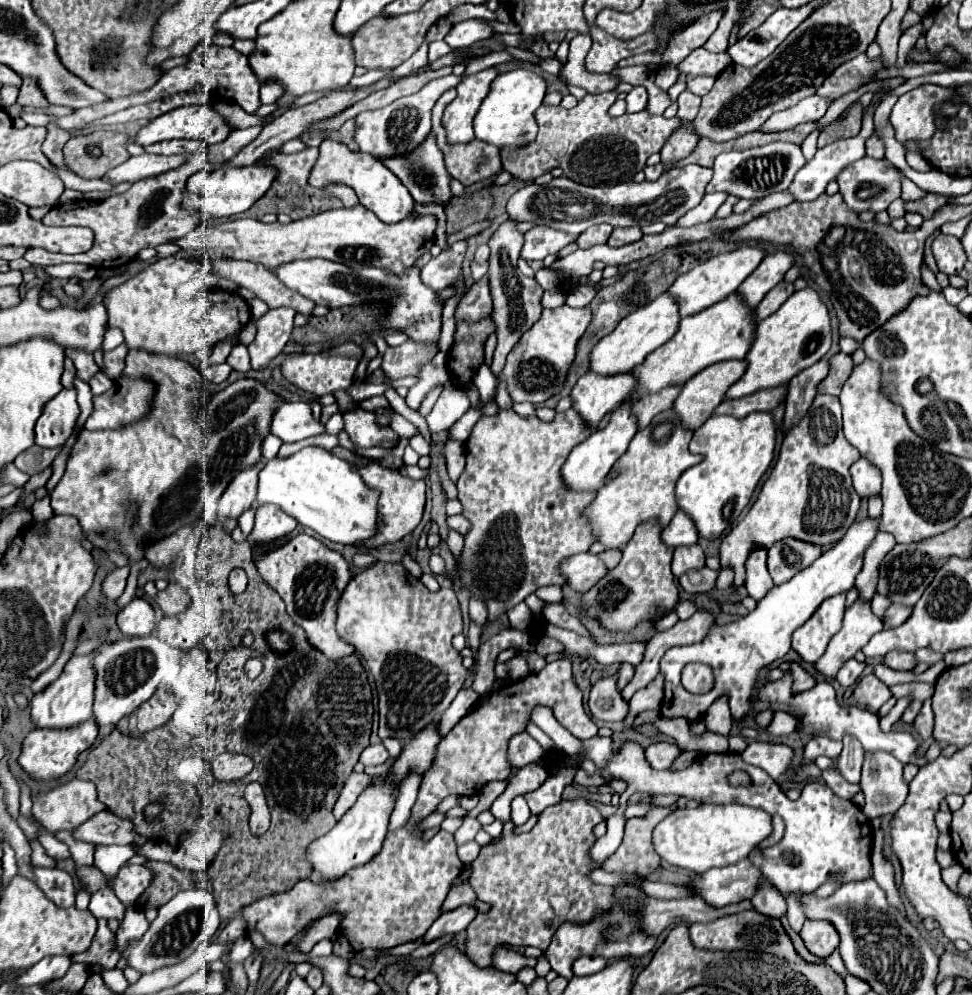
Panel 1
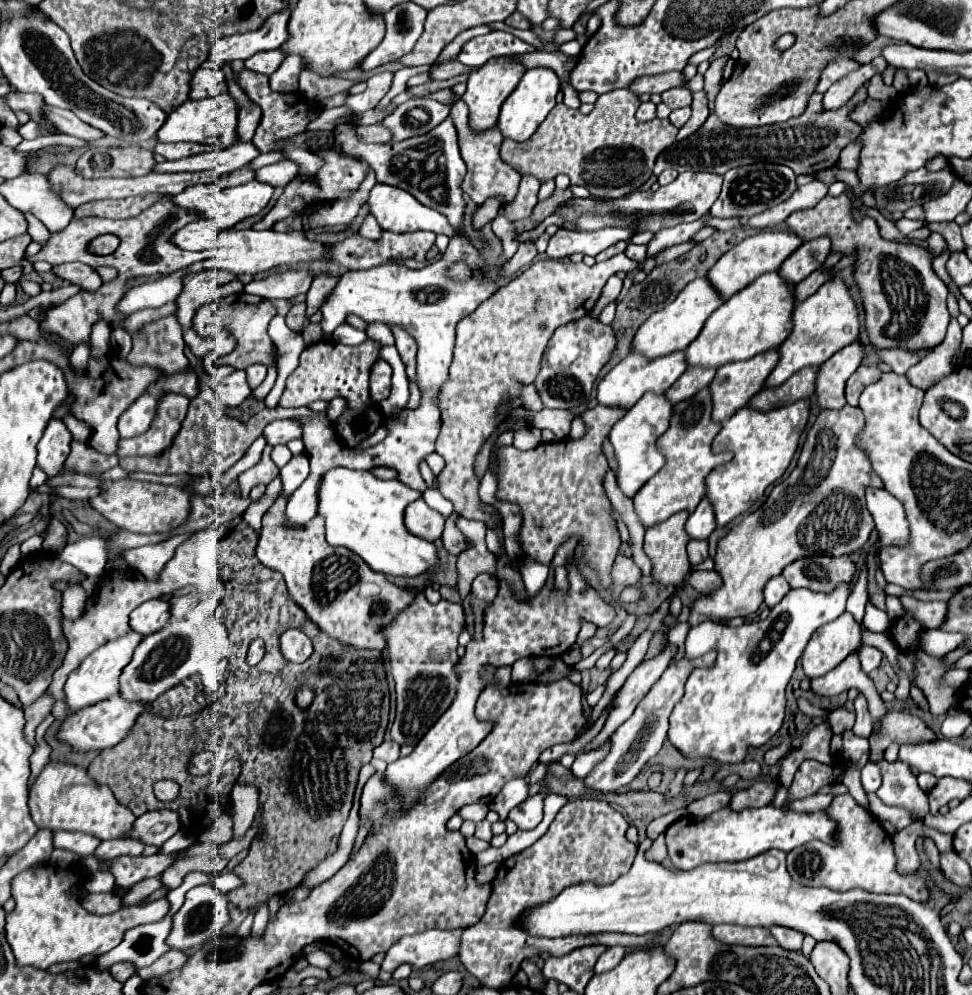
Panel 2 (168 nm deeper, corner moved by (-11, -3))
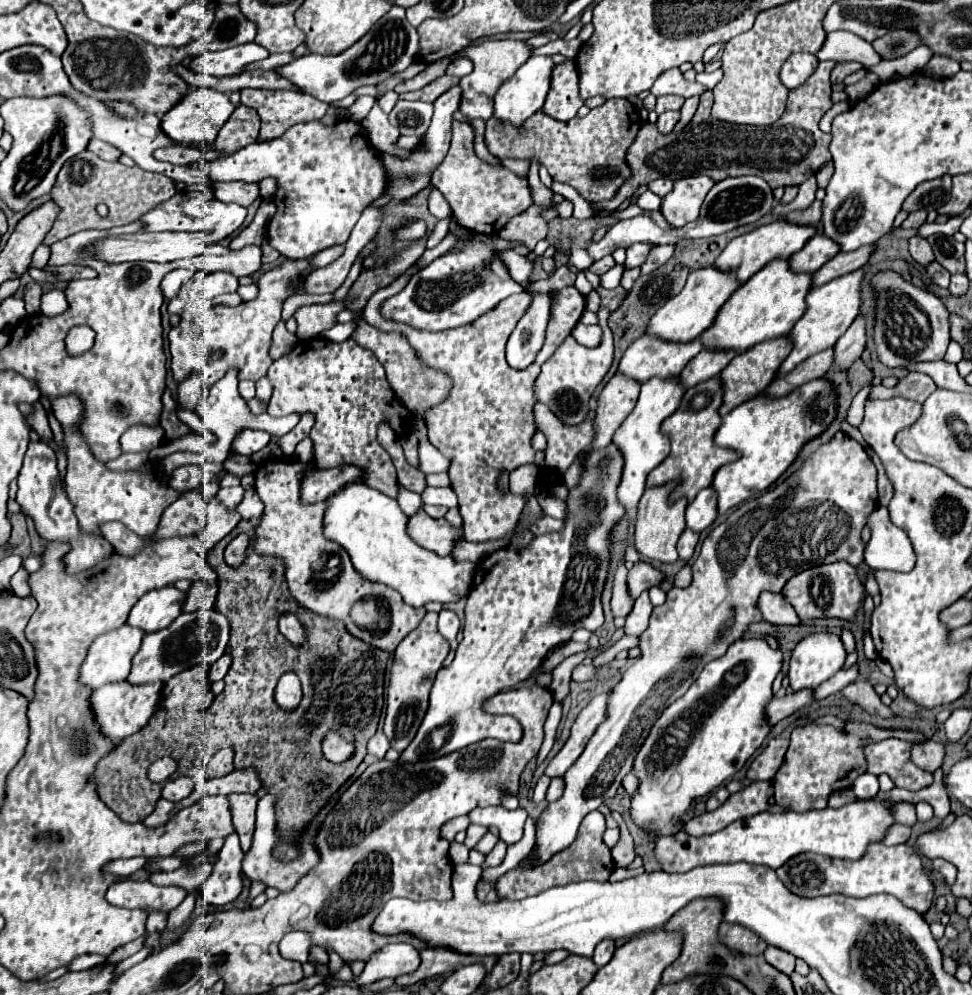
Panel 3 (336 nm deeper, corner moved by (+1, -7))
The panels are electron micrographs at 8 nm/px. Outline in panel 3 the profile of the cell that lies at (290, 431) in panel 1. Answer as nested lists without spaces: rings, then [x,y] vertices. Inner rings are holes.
[[[244,429],[242,435],[236,437],[232,447],[238,455],[252,455],[252,453],[264,449],[268,445],[268,441],[270,441],[268,433],[256,431],[256,429]]]

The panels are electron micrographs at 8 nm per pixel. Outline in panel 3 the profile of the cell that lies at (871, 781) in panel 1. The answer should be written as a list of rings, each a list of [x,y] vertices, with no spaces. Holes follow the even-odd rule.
[[[802,689],[802,691],[796,691],[796,693],[790,693],[782,699],[772,699],[770,701],[770,707],[766,707],[766,715],[770,719],[770,723],[778,723],[780,719],[792,715],[794,711],[802,709],[802,707],[808,707],[812,705],[816,699],[814,699],[814,689]]]

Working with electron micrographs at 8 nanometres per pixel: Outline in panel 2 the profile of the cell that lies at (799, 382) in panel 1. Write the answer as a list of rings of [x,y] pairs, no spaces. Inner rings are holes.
[[[856,339],[854,343],[846,345],[842,351],[834,353],[832,359],[828,359],[816,381],[816,395],[820,401],[820,407],[824,409],[842,409],[846,405],[844,387],[850,375],[860,367],[864,357],[862,341]]]

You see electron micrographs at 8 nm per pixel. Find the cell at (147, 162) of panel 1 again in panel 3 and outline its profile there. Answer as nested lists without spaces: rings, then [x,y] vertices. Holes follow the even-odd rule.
[[[340,119],[336,125],[322,125],[320,121],[310,123],[298,123],[290,127],[282,137],[264,141],[264,143],[252,143],[246,145],[232,155],[224,155],[216,161],[204,161],[192,163],[192,169],[206,169],[212,181],[262,181],[264,177],[276,177],[278,179],[278,191],[274,195],[274,201],[278,205],[276,219],[270,225],[268,243],[278,249],[282,255],[290,259],[306,259],[314,255],[316,251],[328,249],[332,245],[346,243],[352,227],[360,219],[362,209],[382,195],[382,169],[378,163],[378,151],[372,147],[368,133],[364,127],[352,119]]]

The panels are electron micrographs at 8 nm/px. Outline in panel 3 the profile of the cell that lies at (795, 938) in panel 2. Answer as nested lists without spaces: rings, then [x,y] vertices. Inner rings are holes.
[[[770,945],[770,947],[764,951],[764,957],[766,957],[766,961],[768,961],[770,965],[778,967],[778,971],[782,971],[782,973],[786,973],[786,975],[790,975],[790,973],[794,971],[794,961],[796,961],[796,957],[790,955],[788,951],[782,951],[782,949]]]

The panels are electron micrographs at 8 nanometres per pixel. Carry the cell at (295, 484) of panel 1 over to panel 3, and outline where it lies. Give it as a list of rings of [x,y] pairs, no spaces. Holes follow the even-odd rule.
[[[350,481],[326,499],[324,537],[346,549],[354,569],[362,577],[396,589],[412,607],[422,607],[428,601],[458,601],[468,593],[476,565],[454,563],[450,557],[440,557],[416,545],[406,533],[406,519],[396,499],[362,481]]]

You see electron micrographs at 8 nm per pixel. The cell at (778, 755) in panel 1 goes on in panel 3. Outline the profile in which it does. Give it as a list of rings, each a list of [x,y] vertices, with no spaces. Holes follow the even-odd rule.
[[[770,739],[766,749],[750,763],[748,767],[748,779],[750,781],[770,781],[772,775],[778,771],[784,753],[788,749],[786,741],[780,739]]]

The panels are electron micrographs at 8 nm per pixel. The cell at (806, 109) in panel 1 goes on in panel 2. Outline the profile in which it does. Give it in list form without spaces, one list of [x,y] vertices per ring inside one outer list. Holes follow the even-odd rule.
[[[874,57],[868,65],[862,65],[856,71],[850,71],[850,75],[844,75],[838,83],[834,83],[828,89],[828,93],[824,93],[824,109],[832,111],[832,109],[842,107],[854,95],[854,91],[858,87],[862,87],[866,81],[870,81],[876,73],[884,71],[886,65],[888,65],[886,59]]]

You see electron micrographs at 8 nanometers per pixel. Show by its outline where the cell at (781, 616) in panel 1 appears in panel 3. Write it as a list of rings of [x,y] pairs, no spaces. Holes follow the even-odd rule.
[[[742,637],[742,639],[734,641],[734,643],[728,647],[728,651],[724,653],[724,657],[710,661],[710,663],[702,669],[700,677],[690,685],[690,689],[688,689],[680,699],[676,699],[676,701],[660,715],[660,719],[654,723],[654,727],[652,727],[652,731],[650,731],[646,743],[642,745],[642,751],[638,751],[638,761],[634,761],[634,769],[632,769],[634,775],[640,779],[640,787],[638,787],[638,791],[634,793],[634,797],[632,797],[632,819],[634,819],[636,825],[642,825],[642,827],[646,829],[646,833],[648,833],[648,831],[654,831],[654,837],[652,837],[652,839],[656,839],[656,837],[660,837],[660,835],[668,835],[668,833],[678,831],[678,829],[674,827],[674,821],[680,819],[680,817],[688,811],[690,801],[692,801],[694,797],[704,797],[704,795],[708,795],[708,793],[710,793],[712,789],[716,789],[720,783],[728,781],[736,771],[740,771],[740,769],[744,767],[744,763],[748,761],[748,757],[752,757],[752,755],[756,753],[756,749],[762,745],[762,741],[766,739],[766,735],[768,735],[770,729],[772,729],[772,725],[770,725],[770,721],[768,721],[768,717],[766,717],[766,707],[768,707],[768,703],[770,703],[772,697],[774,697],[774,695],[772,695],[772,683],[774,683],[774,679],[778,677],[780,669],[782,669],[782,651],[780,651],[780,647],[778,647],[778,649],[772,649],[764,639],[746,639],[746,637]]]

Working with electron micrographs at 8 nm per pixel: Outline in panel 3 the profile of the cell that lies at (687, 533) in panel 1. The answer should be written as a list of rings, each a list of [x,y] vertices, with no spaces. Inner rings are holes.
[[[710,487],[702,489],[700,495],[686,509],[686,527],[694,533],[702,533],[716,519],[714,511],[714,491]]]

